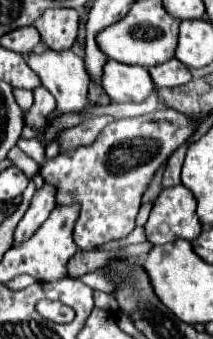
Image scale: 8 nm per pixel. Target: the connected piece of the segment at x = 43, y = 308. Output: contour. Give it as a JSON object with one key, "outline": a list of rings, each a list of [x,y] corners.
{"outline":[[[38,301],[36,311],[42,317],[46,317],[50,321],[56,321],[56,323],[66,323],[66,321],[72,319],[72,315],[70,315],[72,311],[68,307],[64,307],[62,303],[56,303],[56,301]]]}

